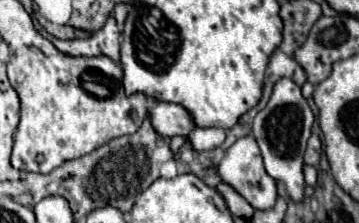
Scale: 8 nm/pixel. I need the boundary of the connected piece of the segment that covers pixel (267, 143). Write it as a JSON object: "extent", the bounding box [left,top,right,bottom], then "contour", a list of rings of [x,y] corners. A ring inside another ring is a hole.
{"extent":[252,78,314,202],"contour":[[[282,78],[276,82],[274,92],[264,110],[260,110],[252,124],[252,134],[258,142],[262,158],[266,162],[266,172],[278,184],[284,186],[284,198],[292,202],[304,202],[304,152],[306,142],[312,134],[314,114],[300,92],[300,86],[290,78]]]}

